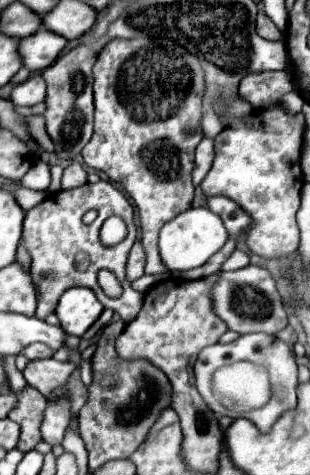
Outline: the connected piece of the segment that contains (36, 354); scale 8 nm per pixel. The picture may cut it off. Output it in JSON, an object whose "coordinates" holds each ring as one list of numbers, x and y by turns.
{"coordinates":[[30,344,30,348,24,348,22,354,28,360,36,360,36,358,52,358,54,352,46,346,46,344]]}

